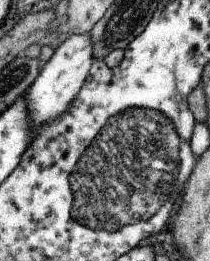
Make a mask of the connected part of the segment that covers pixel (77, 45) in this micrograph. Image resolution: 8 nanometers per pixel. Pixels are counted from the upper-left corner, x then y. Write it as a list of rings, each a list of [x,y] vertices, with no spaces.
[[[89,32],[70,35],[54,49],[51,57],[45,62],[35,81],[25,93],[32,135],[35,128],[55,119],[55,116],[69,107],[73,96],[77,95],[79,88],[83,85],[89,66],[94,60]]]

